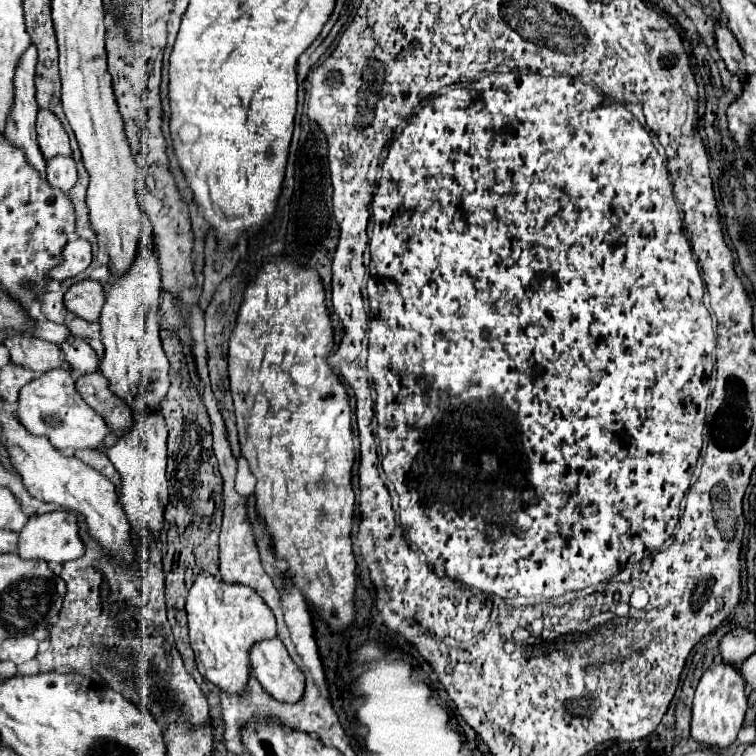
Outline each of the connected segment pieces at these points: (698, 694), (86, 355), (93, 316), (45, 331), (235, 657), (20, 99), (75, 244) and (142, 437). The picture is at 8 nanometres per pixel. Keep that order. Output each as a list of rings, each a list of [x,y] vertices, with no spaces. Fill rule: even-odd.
[[[713,663],[703,673],[695,689],[693,717],[691,717],[693,741],[709,749],[727,749],[737,739],[745,711],[747,711],[747,691],[745,683],[741,683],[741,677],[737,675],[737,669],[725,663]]]
[[[69,337],[61,345],[61,351],[65,355],[65,361],[71,365],[73,377],[81,377],[81,375],[99,371],[99,357],[83,339]]]
[[[93,279],[73,283],[65,293],[65,307],[81,319],[97,321],[105,305],[103,285]]]
[[[45,321],[43,325],[37,325],[35,327],[35,331],[31,333],[31,335],[35,335],[35,337],[41,337],[41,339],[47,339],[47,341],[51,341],[51,343],[57,343],[57,345],[61,345],[71,333],[69,333],[69,329],[61,323],[53,323],[53,321]]]
[[[201,571],[187,597],[189,637],[195,651],[199,673],[215,683],[221,691],[243,693],[249,677],[249,649],[261,639],[275,635],[275,615],[265,605],[265,599],[247,585],[227,583],[209,571]]]
[[[31,45],[25,55],[21,57],[21,63],[17,65],[17,75],[15,75],[15,105],[13,105],[13,115],[9,117],[7,129],[5,129],[5,139],[21,149],[25,153],[27,163],[41,175],[45,177],[45,159],[39,151],[37,145],[37,131],[35,131],[35,117],[37,117],[37,101],[35,101],[35,63],[37,63],[37,51]]]
[[[71,239],[61,251],[61,263],[49,271],[49,277],[65,281],[79,275],[91,265],[91,243],[85,239]]]
[[[145,413],[141,417],[135,417],[133,429],[119,439],[117,445],[113,445],[107,451],[107,457],[115,465],[115,469],[121,475],[121,491],[119,491],[119,503],[127,511],[129,523],[133,527],[133,533],[139,537],[143,533],[149,533],[157,539],[165,525],[165,509],[169,505],[169,491],[167,491],[167,427],[159,413]]]

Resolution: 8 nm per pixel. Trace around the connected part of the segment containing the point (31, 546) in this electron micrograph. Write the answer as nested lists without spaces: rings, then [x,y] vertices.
[[[51,511],[43,515],[33,515],[25,523],[25,527],[19,533],[17,543],[17,555],[21,559],[43,559],[47,563],[65,563],[81,557],[85,551],[83,541],[79,539],[79,527],[77,517],[69,511]]]

